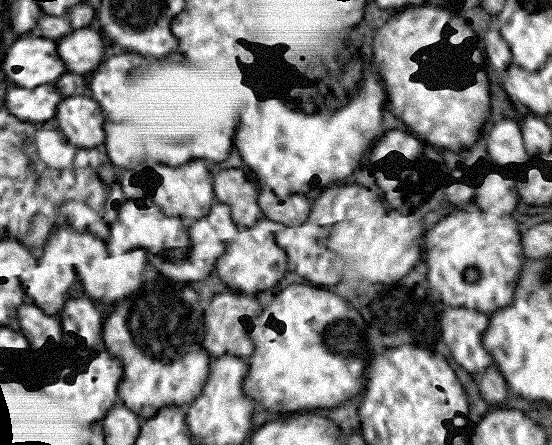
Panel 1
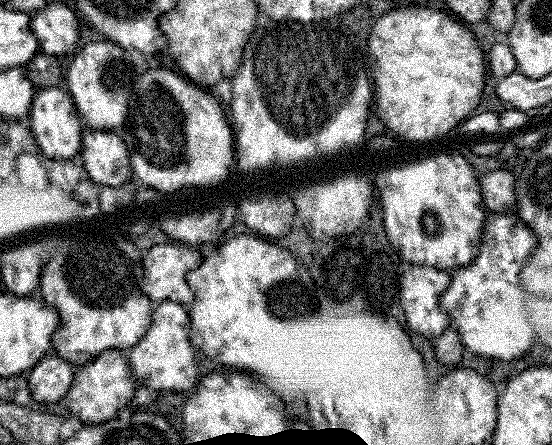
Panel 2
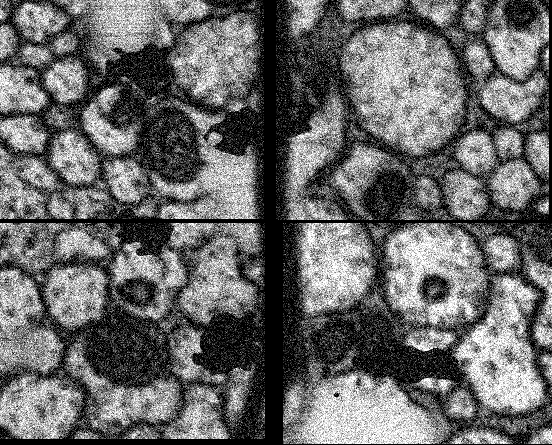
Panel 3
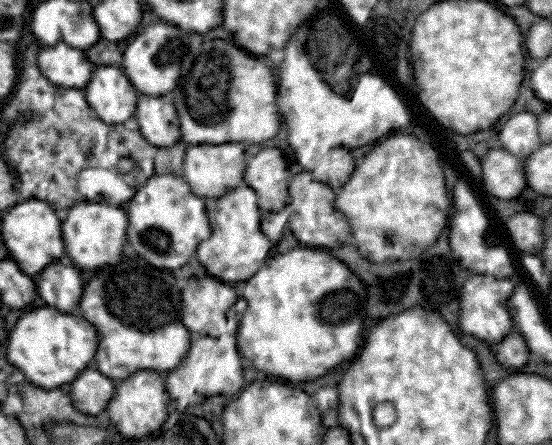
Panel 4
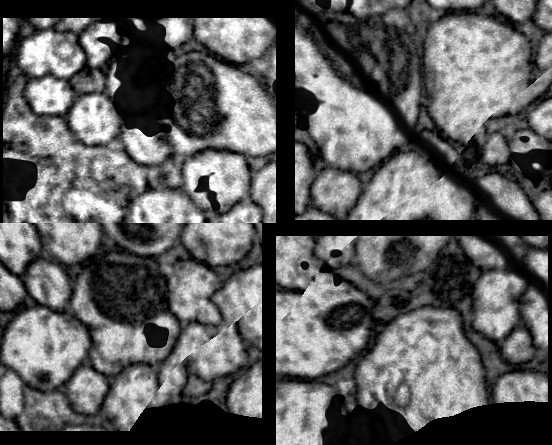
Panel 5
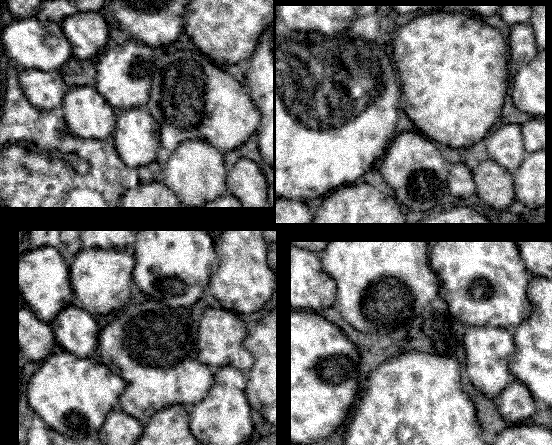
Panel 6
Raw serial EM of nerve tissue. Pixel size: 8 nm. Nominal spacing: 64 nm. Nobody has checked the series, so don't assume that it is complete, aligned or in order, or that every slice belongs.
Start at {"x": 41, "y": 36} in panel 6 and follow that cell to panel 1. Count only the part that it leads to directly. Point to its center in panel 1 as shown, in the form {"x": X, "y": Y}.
{"x": 31, "y": 62}

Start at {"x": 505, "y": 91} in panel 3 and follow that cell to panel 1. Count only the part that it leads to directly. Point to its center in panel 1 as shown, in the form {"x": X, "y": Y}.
{"x": 536, "y": 92}

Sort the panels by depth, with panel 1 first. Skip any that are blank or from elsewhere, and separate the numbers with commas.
1, 2, 3, 4, 5, 6

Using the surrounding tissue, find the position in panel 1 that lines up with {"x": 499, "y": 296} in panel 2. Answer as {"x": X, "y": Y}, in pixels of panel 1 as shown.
{"x": 540, "y": 336}

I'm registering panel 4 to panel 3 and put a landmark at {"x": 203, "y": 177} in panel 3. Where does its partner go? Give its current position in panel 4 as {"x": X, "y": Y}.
{"x": 232, "y": 124}

